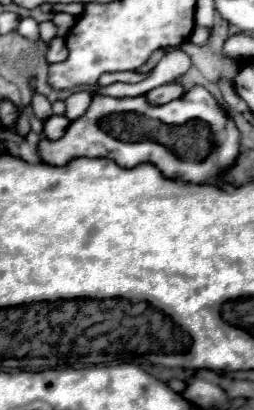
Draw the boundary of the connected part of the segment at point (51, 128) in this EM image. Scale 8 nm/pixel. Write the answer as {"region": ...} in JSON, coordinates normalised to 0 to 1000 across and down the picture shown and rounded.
{"region":[[[205,280],[173,300],[173,329],[189,339],[236,339],[252,329],[252,320],[260,320],[268,305],[276,305],[276,295],[252,280]]]}

